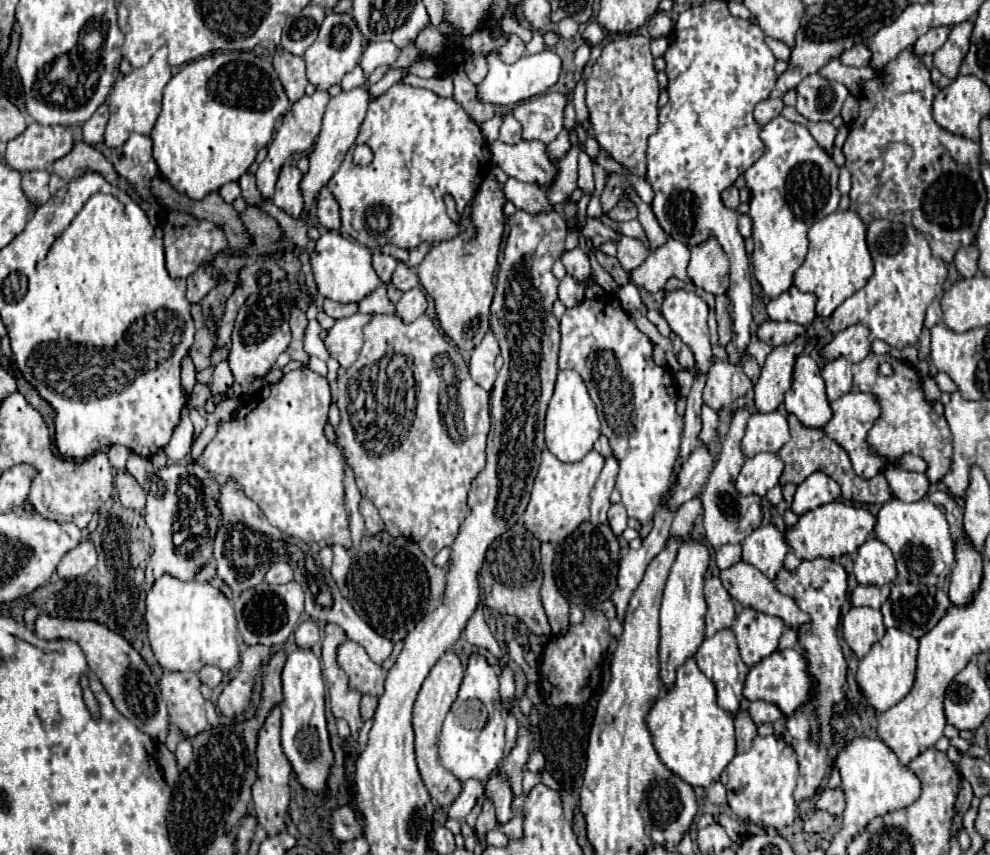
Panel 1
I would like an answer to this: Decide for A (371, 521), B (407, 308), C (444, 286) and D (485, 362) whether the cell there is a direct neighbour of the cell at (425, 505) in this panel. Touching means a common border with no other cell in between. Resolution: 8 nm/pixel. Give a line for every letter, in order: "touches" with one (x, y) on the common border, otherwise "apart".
A: touches (378, 511)
B: touches (407, 322)
C: touches (453, 343)
D: touches (473, 380)

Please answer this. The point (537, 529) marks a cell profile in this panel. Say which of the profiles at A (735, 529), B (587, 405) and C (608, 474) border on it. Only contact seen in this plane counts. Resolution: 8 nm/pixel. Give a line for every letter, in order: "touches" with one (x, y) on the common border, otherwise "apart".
A: apart
B: touches (566, 462)
C: touches (592, 488)

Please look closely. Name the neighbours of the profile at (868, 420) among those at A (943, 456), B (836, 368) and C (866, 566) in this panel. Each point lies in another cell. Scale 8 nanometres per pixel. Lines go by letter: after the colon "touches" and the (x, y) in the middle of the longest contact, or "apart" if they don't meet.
A: touches (875, 422)
B: touches (840, 396)
C: apart

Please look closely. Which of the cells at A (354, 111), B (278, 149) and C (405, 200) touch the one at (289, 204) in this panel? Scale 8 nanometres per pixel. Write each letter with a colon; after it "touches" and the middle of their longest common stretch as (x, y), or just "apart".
A: touches (302, 195)
B: touches (276, 180)
C: apart

